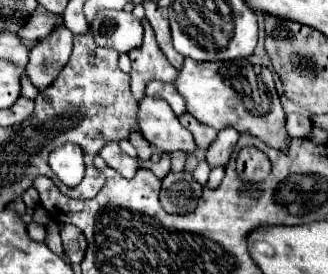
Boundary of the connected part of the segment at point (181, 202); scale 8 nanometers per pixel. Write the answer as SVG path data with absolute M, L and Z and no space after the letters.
M168 173L162 181L160 203L168 213L192 213L200 197L202 185L192 177L192 173Z

